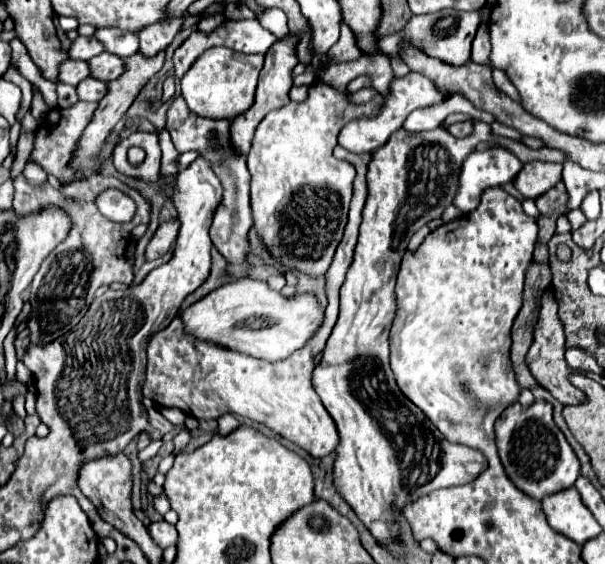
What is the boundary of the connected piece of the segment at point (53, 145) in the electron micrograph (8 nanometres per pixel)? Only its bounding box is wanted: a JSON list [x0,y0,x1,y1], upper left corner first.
[31,101,97,181]

